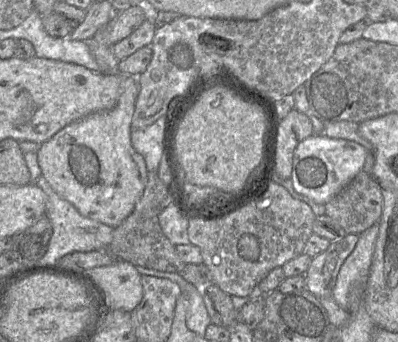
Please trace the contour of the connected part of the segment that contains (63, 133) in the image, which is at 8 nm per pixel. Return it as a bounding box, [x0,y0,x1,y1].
[36,75,147,228]

